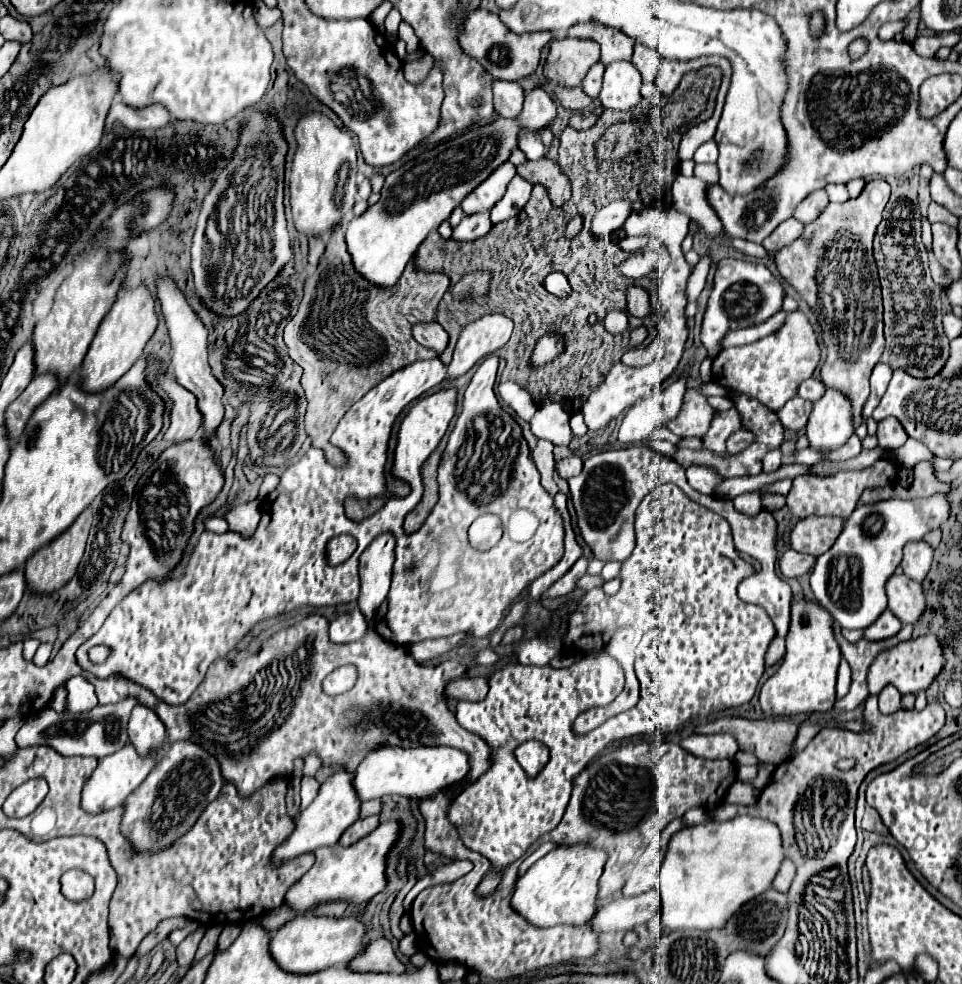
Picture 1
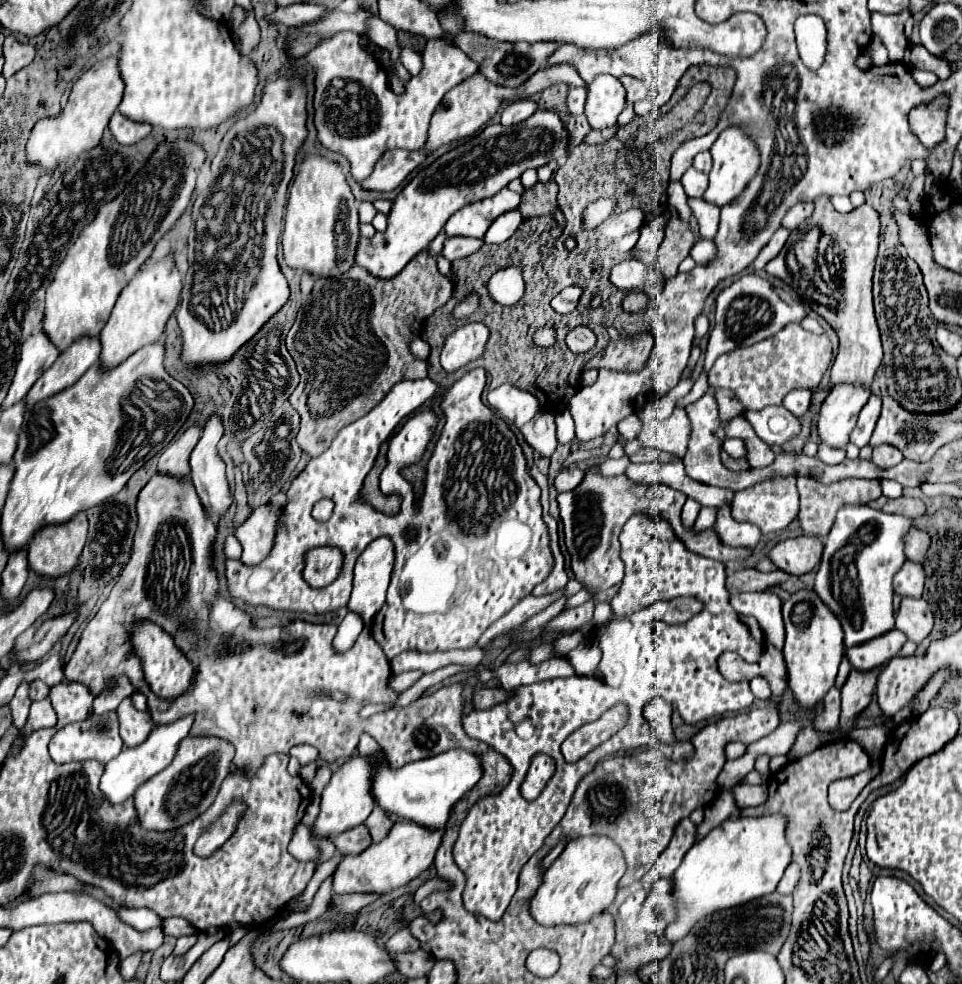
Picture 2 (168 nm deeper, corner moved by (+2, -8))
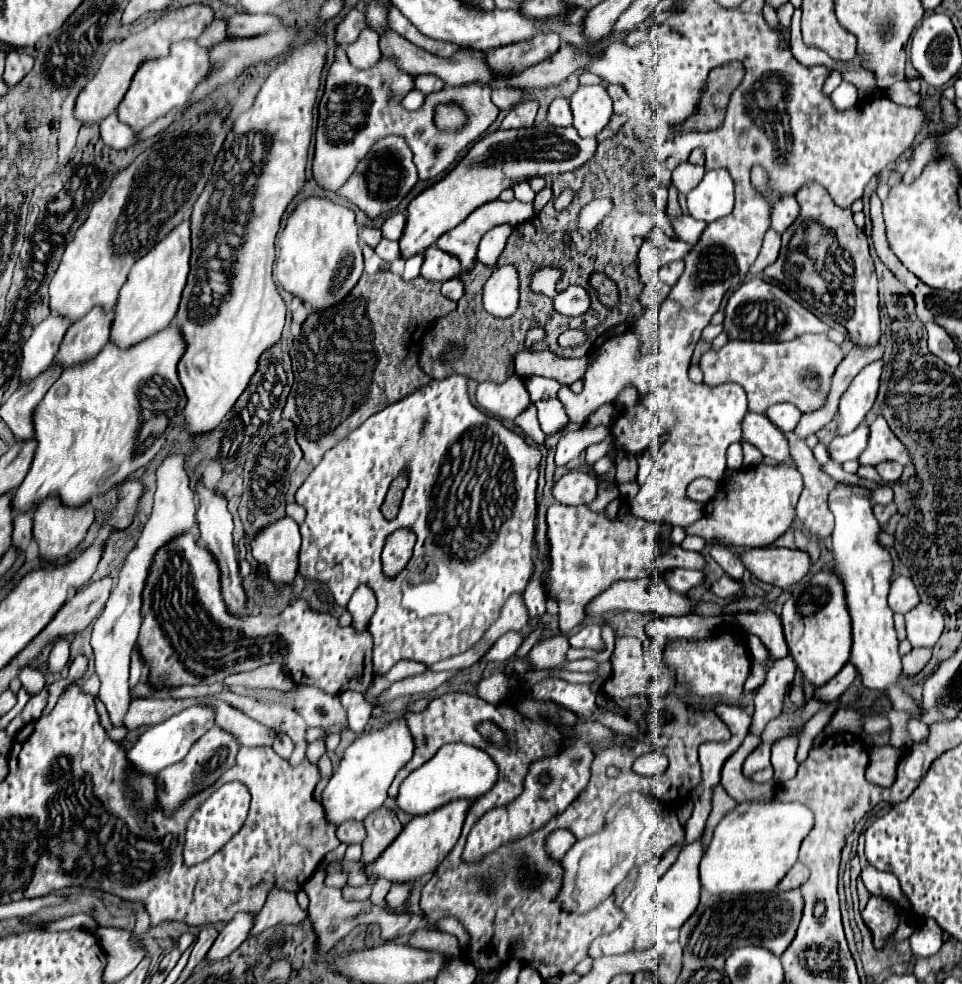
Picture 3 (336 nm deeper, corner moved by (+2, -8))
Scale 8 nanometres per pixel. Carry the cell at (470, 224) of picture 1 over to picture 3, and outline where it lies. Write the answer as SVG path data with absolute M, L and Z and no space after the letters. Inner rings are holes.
M429 246L419 272L421 278L431 282L447 282L455 278L457 272L459 264L455 262L455 258L451 258L451 254L443 254L443 250L439 250L437 246Z

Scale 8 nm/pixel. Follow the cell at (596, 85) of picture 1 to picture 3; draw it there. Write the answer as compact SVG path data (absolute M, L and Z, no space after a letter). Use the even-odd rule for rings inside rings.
M557 98L551 102L549 110L547 110L547 124L549 126L571 126L571 108L567 98Z

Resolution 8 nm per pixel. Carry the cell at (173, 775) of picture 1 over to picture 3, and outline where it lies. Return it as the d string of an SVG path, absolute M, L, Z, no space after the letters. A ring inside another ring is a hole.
M213 726L207 734L203 734L181 762L167 766L165 770L157 774L157 794L159 794L159 804L163 806L163 810L171 814L171 810L175 810L175 806L179 806L183 798L189 798L191 794L197 794L199 790L219 780L219 776L235 764L235 756L239 748L241 744L237 742L237 738L225 730L219 730L219 726Z

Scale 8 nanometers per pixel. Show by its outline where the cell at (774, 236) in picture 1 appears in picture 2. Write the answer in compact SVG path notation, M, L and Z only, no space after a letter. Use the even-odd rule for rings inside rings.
M779 228L779 230L773 234L773 238L767 242L767 246L765 246L765 248L759 252L759 256L755 258L753 270L761 270L769 260L773 260L773 258L781 252L781 248L785 246L789 234L791 234L791 232L789 232L787 228Z

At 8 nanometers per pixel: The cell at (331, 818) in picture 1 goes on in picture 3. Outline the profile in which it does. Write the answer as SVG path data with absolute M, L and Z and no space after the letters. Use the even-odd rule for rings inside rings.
M401 716L393 718L379 730L359 734L357 740L345 750L339 768L323 790L323 806L327 820L331 820L335 826L345 820L365 820L373 810L383 806L395 774L413 758L413 752L415 742L405 718Z

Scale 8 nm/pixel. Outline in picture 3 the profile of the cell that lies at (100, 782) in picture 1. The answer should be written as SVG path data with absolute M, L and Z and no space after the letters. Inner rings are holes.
M195 704L195 706L189 706L185 708L183 712L175 714L173 718L157 724L157 726L151 726L147 728L139 740L135 742L135 746L127 752L127 758L131 760L131 764L141 770L141 772L147 772L147 774L153 774L157 776L163 768L171 766L171 764L177 764L179 760L185 758L185 754L189 752L189 748L207 732L211 730L215 724L215 710L211 706L203 706L203 704Z

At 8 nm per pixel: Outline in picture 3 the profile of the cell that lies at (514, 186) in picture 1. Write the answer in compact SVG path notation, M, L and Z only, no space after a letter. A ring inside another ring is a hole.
M501 224L497 226L495 230L487 232L483 238L481 238L481 244L479 244L479 252L477 252L477 262L481 262L483 266L487 268L497 268L497 260L505 248L505 242L511 234L511 226L509 224Z

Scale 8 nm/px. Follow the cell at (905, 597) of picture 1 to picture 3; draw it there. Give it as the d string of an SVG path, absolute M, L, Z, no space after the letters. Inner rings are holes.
M919 604L905 614L907 640L913 648L935 646L943 632L943 614L931 604Z

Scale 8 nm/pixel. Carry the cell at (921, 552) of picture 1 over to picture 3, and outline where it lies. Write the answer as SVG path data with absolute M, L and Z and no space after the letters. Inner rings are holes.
M899 576L889 590L889 608L899 614L907 614L919 604L919 594L909 576Z

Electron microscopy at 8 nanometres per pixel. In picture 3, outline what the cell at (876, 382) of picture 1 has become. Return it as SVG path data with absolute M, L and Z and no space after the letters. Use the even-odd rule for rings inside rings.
M869 420L859 424L859 428L855 428L851 434L835 436L835 440L831 440L831 444L827 446L827 452L829 452L829 458L835 464L843 464L847 460L857 460L859 458L859 454L867 446L867 430L869 430L867 422Z

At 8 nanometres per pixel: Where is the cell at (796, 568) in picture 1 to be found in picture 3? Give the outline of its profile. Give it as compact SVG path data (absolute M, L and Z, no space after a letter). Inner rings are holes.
M721 576L717 582L711 584L711 590L717 598L733 598L741 594L741 586L743 586L741 582L731 580L729 576Z

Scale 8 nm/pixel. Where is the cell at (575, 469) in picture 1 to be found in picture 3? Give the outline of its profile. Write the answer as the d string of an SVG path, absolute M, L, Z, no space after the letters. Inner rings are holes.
M575 470L567 472L555 486L553 486L553 496L561 504L589 504L597 494L597 478L589 472Z

